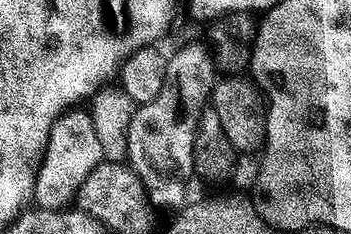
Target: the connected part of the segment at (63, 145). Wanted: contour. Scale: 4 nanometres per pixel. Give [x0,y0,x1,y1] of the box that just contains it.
[34,107,104,208]

